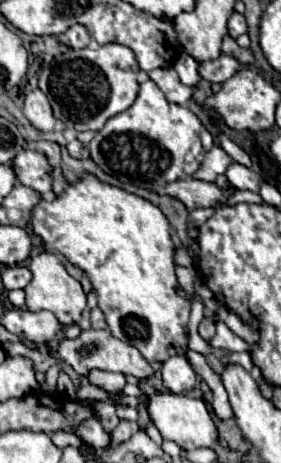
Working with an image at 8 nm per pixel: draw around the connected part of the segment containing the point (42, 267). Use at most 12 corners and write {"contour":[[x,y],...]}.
{"contour":[[54,253],[36,255],[24,289],[30,311],[78,323],[86,293]]}

